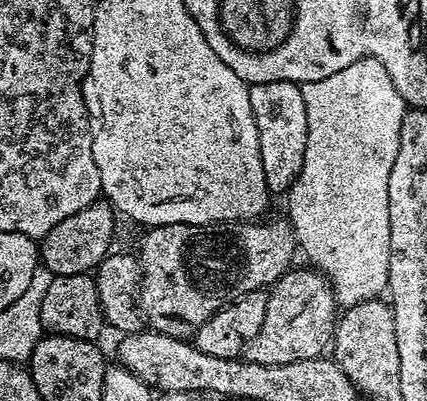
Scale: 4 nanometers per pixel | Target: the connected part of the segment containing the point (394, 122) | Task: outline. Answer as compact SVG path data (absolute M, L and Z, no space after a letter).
M371 56L329 74L317 82L302 85L305 118L309 118L309 134L305 142L305 162L297 182L286 193L286 219L295 234L298 251L307 255L306 263L320 271L335 291L336 305L344 309L366 300L382 297L389 278L389 174L397 162L397 146L401 142L401 122L405 105L397 86L389 78L389 70Z

